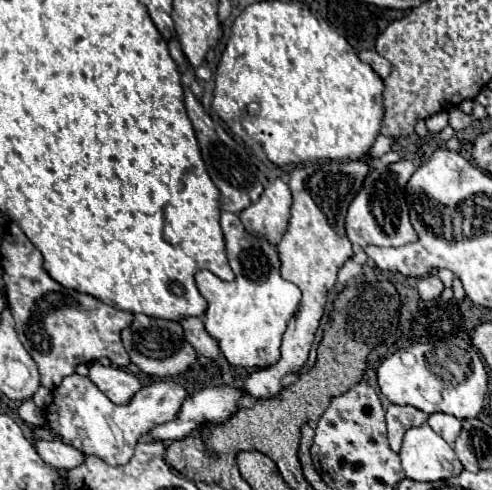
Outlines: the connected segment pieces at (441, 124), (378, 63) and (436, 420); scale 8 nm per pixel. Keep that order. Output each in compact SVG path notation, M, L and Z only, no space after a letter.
M447 112L434 114L425 120L426 126L431 133L438 133L448 125Z
M362 51L358 57L360 57L364 63L368 63L382 79L386 79L386 77L390 75L390 65L388 65L388 61L386 61L384 57L380 57L376 51Z
M432 413L428 417L428 425L440 435L444 437L446 443L454 443L460 435L460 429L462 429L462 421L458 421L456 417L452 415L446 415L446 413Z

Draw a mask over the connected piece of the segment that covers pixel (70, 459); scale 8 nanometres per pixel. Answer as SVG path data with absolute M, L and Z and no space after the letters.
M34 439L34 447L36 447L38 455L46 463L50 463L50 465L54 465L58 469L68 471L68 469L78 467L84 461L84 453L80 453L78 449L74 449L74 447L70 447L70 445L62 443L62 441L56 441L56 439L54 441Z

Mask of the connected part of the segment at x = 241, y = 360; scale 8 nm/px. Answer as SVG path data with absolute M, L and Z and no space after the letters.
M222 211L222 231L224 239L230 241L230 267L236 279L228 283L210 271L196 273L198 291L208 301L208 311L204 315L206 331L218 339L220 351L230 365L270 367L280 359L282 333L292 319L302 293L280 275L278 247L264 241L264 237L248 233L238 215Z

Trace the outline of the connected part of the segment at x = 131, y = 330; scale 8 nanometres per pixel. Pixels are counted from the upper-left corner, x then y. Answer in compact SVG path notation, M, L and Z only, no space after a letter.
M134 315L132 325L122 331L122 343L130 355L130 361L148 375L174 377L188 371L196 363L196 351L186 341L182 325L178 321L154 319L148 315Z

